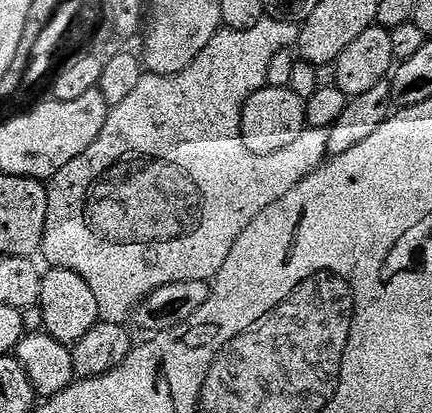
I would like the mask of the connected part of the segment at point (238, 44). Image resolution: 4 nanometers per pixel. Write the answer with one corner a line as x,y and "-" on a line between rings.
263,19
256,23
256,27
248,27
248,31
236,31
235,29
223,28
200,51
200,55
184,71
176,75
162,77
158,73
147,72
136,83
136,91
124,99
124,103
113,106
106,116
104,127
100,135
68,167
64,167
55,177
48,181
48,215
46,216
46,226
42,236
41,252
46,253
51,266
76,271
92,287
92,293
96,295
98,304
98,315
103,321
117,321
126,323
135,316
136,310
141,306
146,298
151,297
160,287
168,287
168,283
177,281
209,281
213,282
218,276
218,272
224,267
236,239
272,203
284,199
292,187
296,187
308,175
316,172
321,165
326,164
328,154
326,144
330,138
329,132
325,129
303,129
300,139
296,143
291,143
289,147
284,147
284,151
276,151
272,155
256,155
248,151
248,147
242,138
242,108
244,103
251,97
257,89
264,89
267,86
268,63
272,63
272,55
276,55
282,49
289,49
295,44
299,26
292,21
280,21
277,19

